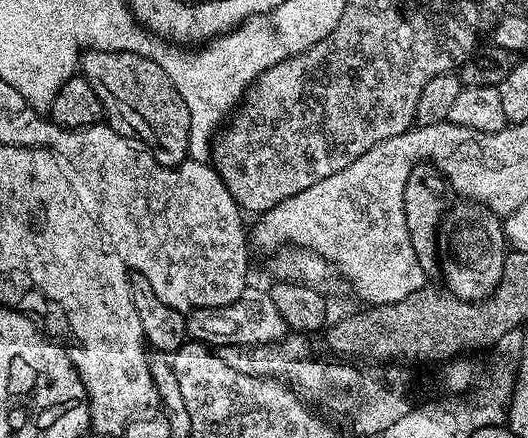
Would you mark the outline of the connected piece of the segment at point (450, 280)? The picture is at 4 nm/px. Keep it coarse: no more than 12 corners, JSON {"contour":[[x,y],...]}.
{"contour":[[457,202],[441,217],[439,272],[465,301],[499,286],[502,217]]}

